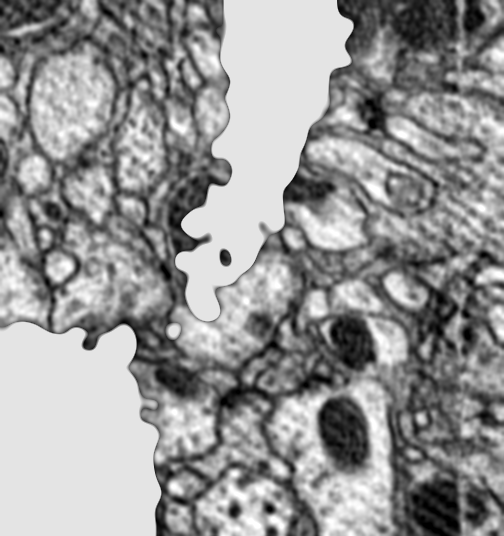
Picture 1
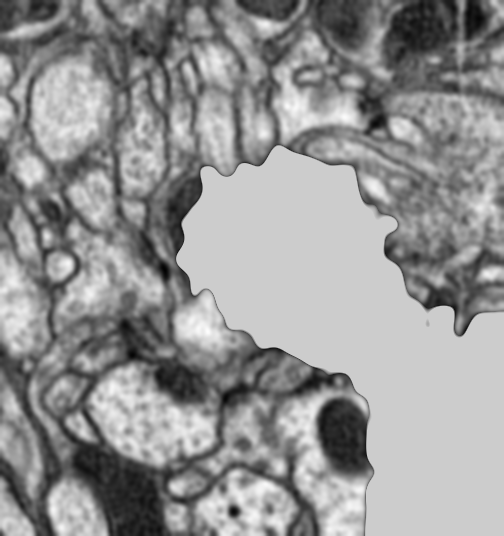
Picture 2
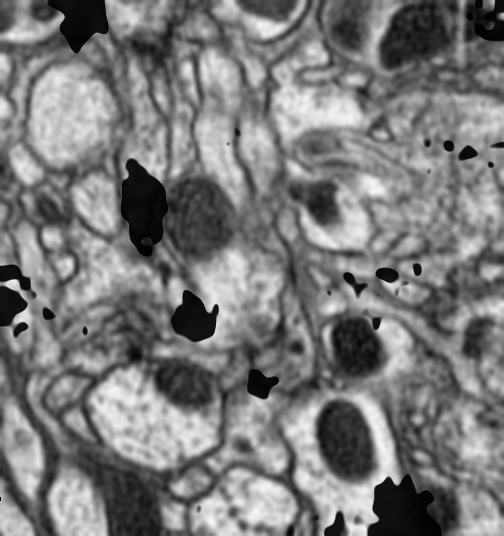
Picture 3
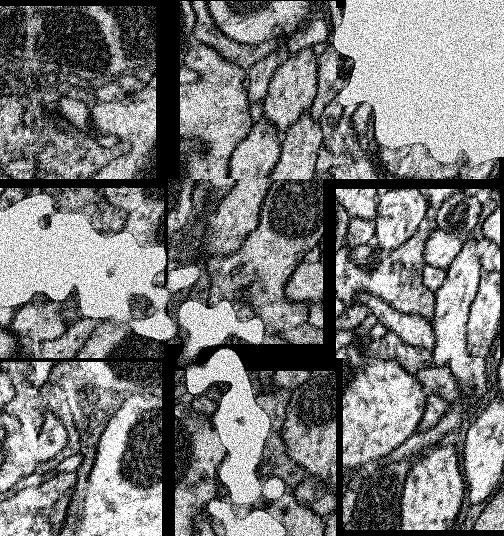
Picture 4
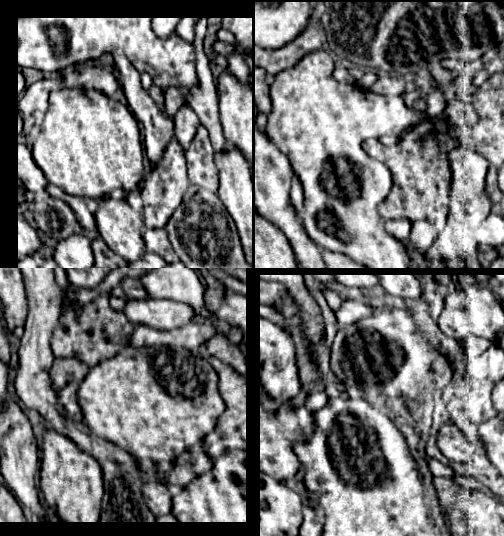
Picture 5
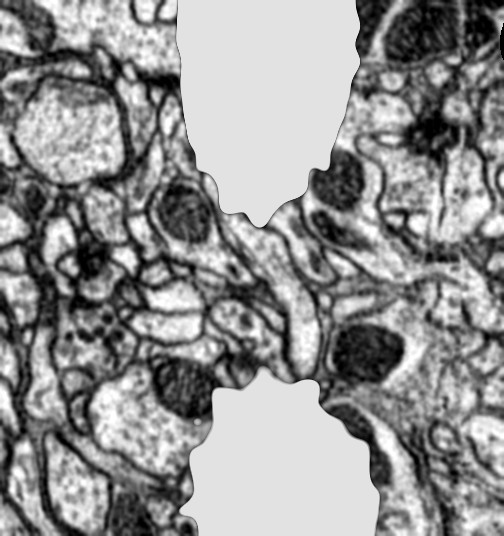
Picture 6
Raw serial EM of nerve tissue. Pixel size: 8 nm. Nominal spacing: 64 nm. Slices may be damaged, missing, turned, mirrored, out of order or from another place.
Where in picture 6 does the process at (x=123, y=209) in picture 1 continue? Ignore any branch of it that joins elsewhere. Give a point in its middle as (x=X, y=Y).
(x=151, y=248)

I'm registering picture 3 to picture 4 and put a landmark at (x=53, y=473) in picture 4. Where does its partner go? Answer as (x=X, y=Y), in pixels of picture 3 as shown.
(x=443, y=469)

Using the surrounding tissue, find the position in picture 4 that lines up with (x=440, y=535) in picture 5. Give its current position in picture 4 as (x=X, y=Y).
(x=64, y=532)

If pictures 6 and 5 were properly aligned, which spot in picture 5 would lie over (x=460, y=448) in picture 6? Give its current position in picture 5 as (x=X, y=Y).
(x=468, y=455)

